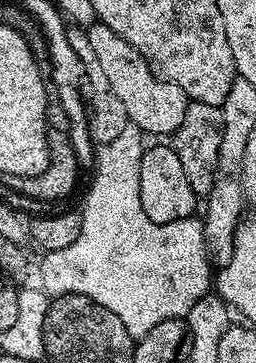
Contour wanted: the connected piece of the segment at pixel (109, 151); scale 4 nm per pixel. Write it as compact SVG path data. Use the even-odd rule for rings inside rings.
M127 124L124 132L112 140L98 146L93 162L94 179L86 190L86 199L80 205L82 223L80 236L76 236L76 244L68 244L68 248L51 250L42 262L41 289L47 295L83 294L96 304L104 304L120 320L124 320L124 328L134 339L140 339L156 324L169 318L185 319L186 314L212 290L212 259L206 251L206 241L202 235L202 223L197 217L172 220L171 223L153 223L144 214L140 200L140 162L144 151L144 135L137 126Z

